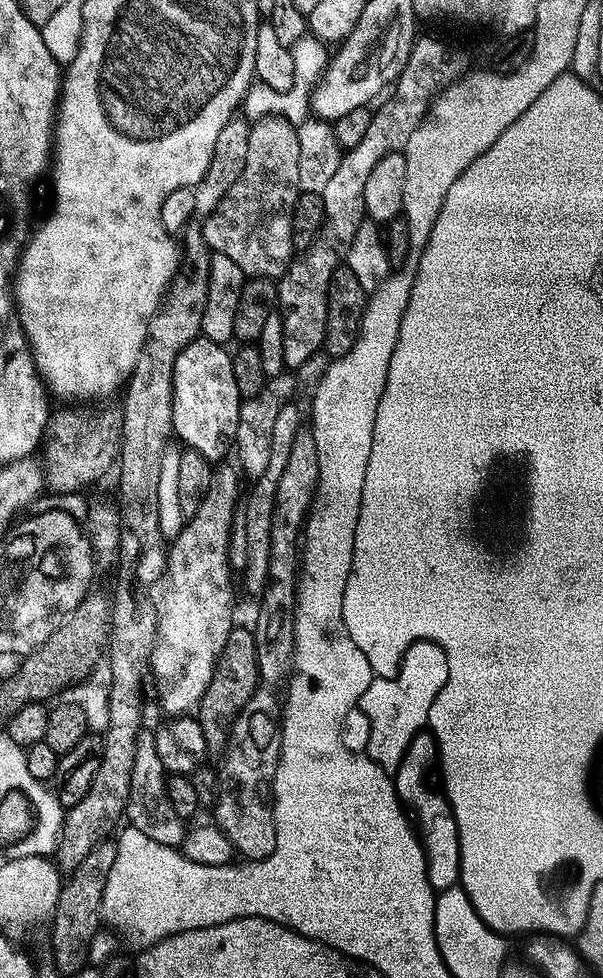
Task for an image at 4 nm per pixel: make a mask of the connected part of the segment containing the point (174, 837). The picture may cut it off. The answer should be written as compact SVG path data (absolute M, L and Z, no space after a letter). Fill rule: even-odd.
M144 730L136 739L136 757L134 771L130 773L130 794L124 815L131 827L142 830L146 838L154 838L154 842L162 842L166 846L176 848L183 845L186 831L186 820L179 816L167 797L166 773L162 766L162 758L158 758L154 746L155 731Z

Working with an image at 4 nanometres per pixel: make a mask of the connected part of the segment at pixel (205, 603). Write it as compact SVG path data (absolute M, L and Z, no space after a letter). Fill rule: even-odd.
M220 462L215 465L210 490L198 506L194 515L187 517L176 537L171 537L168 548L168 565L162 578L154 586L156 602L156 644L152 647L151 671L164 682L166 690L160 698L160 704L168 714L188 714L199 705L202 694L216 669L216 660L220 657L222 646L234 627L232 620L232 567L230 545L236 520L236 499L240 496L241 473L235 463Z

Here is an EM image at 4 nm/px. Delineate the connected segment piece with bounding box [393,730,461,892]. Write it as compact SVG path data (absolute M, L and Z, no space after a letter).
M431 731L420 732L410 742L402 762L399 763L396 773L393 775L393 784L401 803L413 814L415 819L418 818L417 827L420 826L426 830L424 836L422 834L424 861L426 862L428 881L433 891L436 892L455 887L459 883L461 868L461 846L457 822L451 816L447 799L443 795L438 796L432 792L426 782L428 770L431 766L433 768L433 761L437 759L437 756L436 740L432 737Z

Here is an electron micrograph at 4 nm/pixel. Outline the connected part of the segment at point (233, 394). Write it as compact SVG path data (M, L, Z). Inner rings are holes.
M202 334L190 341L178 354L172 375L172 430L175 439L196 451L209 462L220 462L233 451L238 434L238 414L242 401L234 382L232 352L225 345L208 340Z

